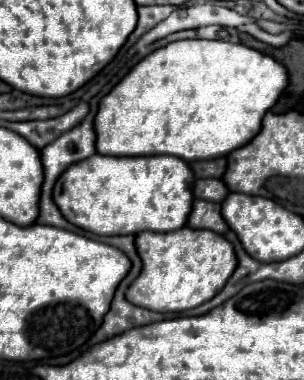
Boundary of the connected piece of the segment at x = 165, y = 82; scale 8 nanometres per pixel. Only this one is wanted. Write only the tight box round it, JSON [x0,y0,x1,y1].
[94,40,288,162]

